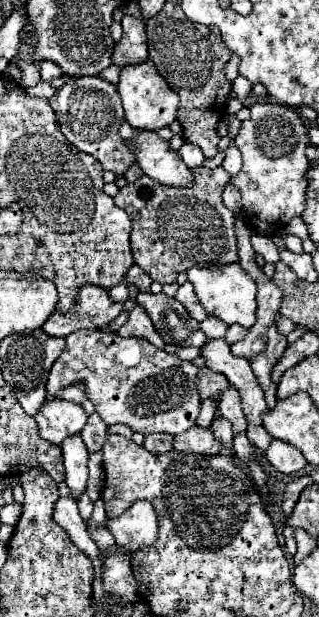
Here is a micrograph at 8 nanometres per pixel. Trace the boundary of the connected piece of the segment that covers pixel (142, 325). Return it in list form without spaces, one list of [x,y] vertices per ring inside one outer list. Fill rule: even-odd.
[[[135,307],[129,315],[129,321],[119,329],[119,335],[121,337],[141,337],[141,339],[147,339],[149,343],[153,343],[155,347],[163,349],[165,343],[161,339],[161,335],[155,331],[149,315],[145,313],[143,307]]]

